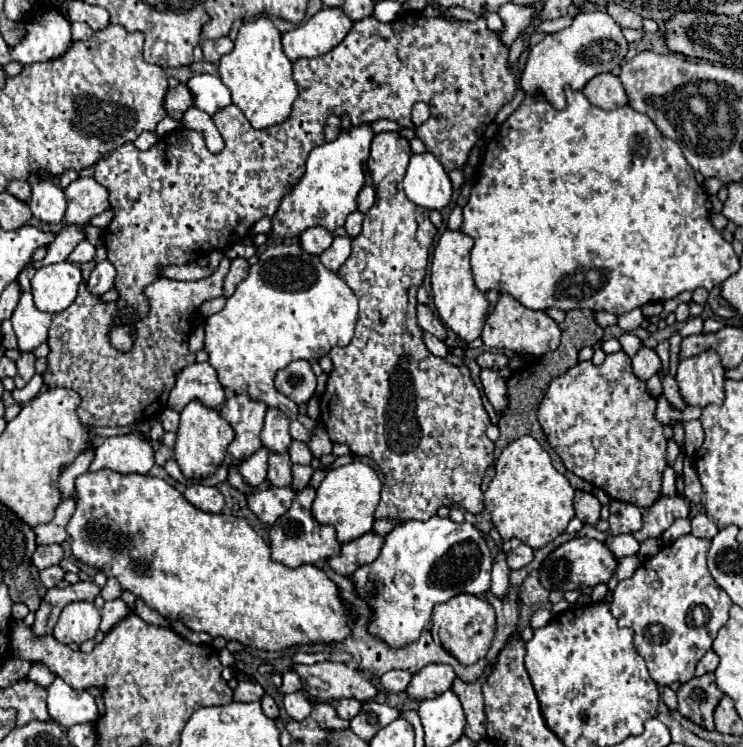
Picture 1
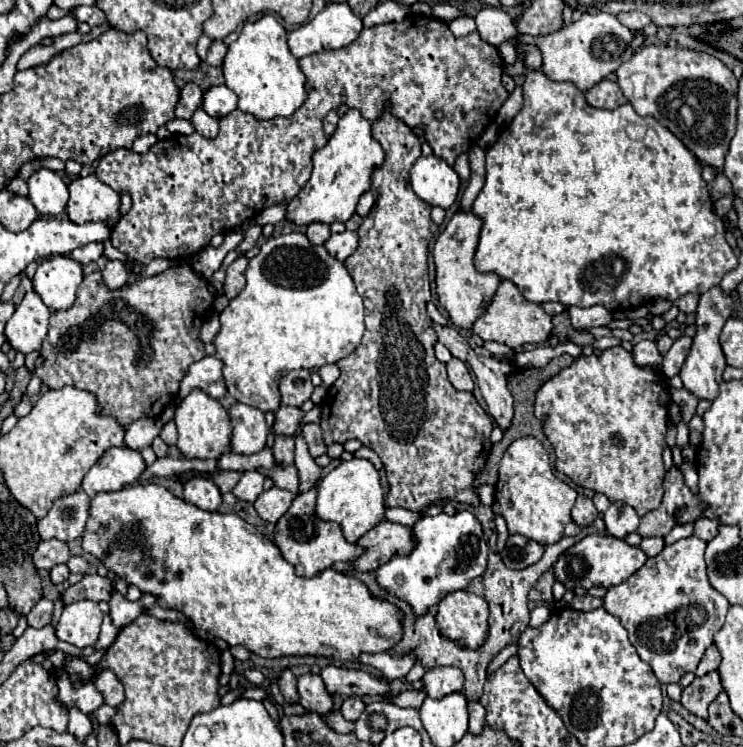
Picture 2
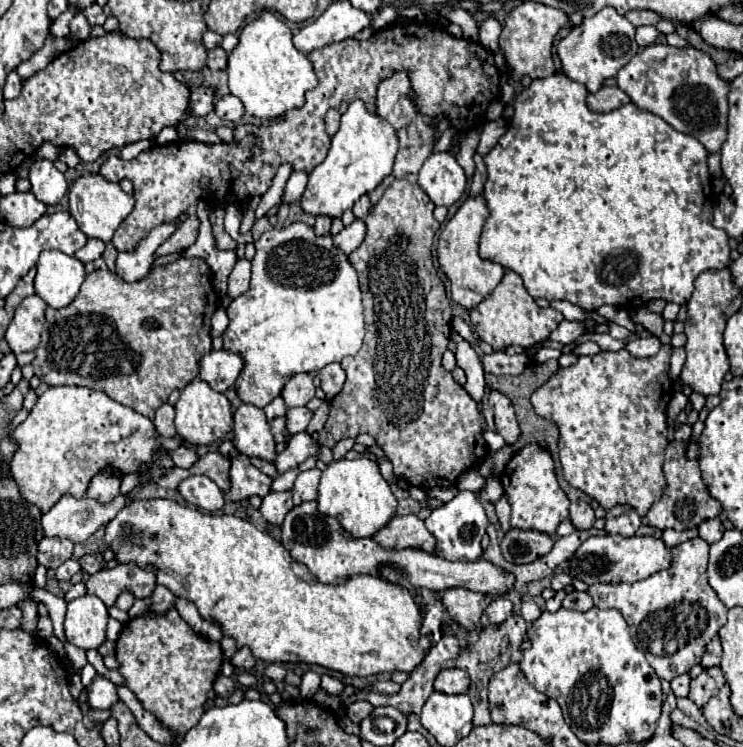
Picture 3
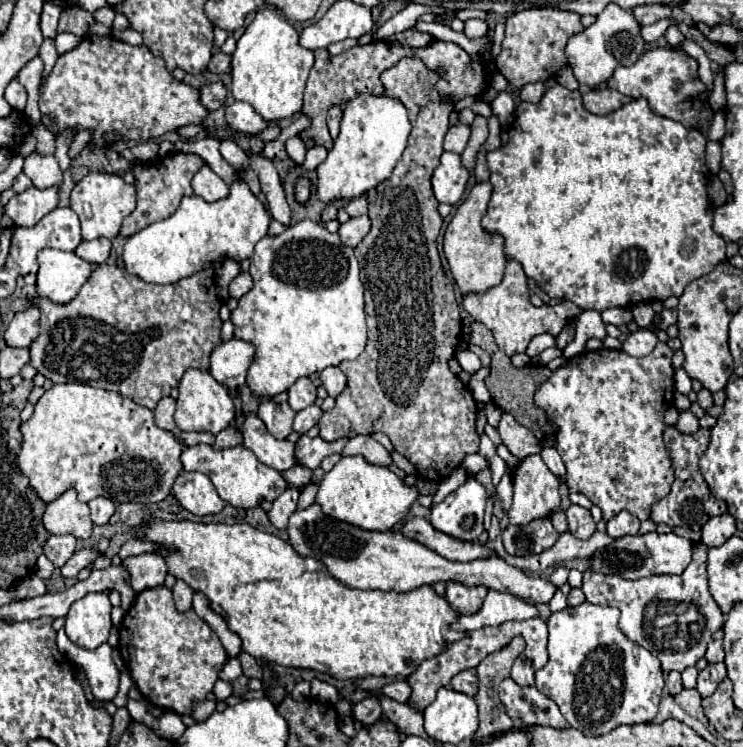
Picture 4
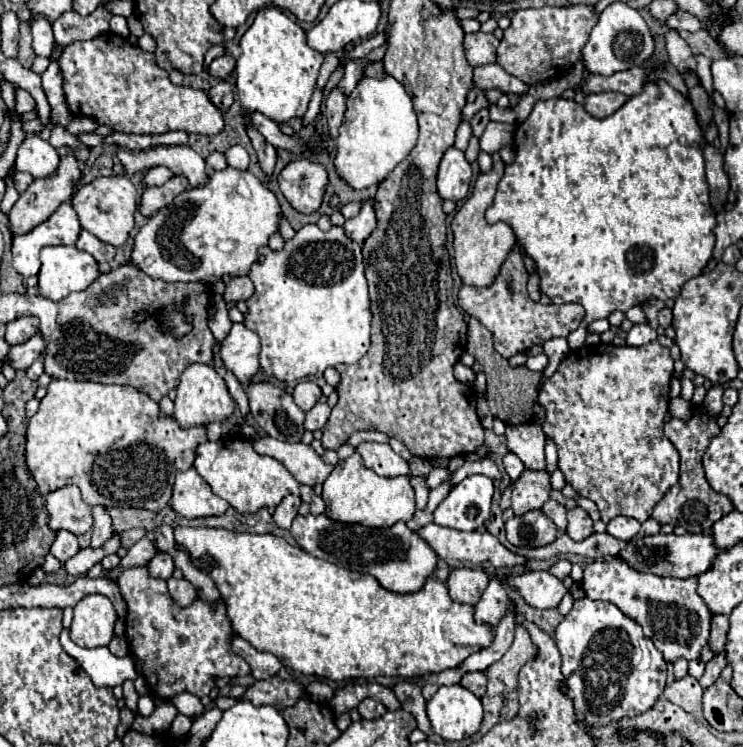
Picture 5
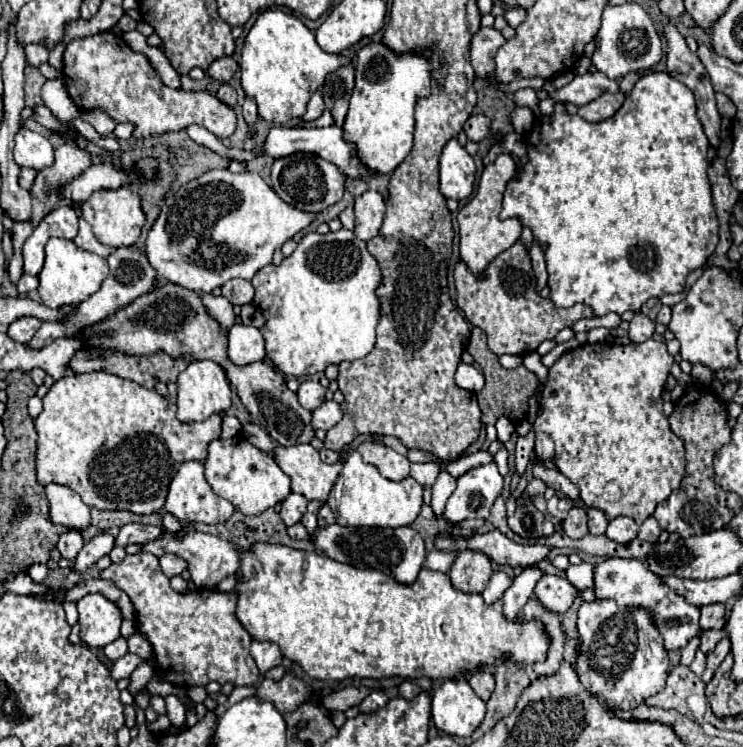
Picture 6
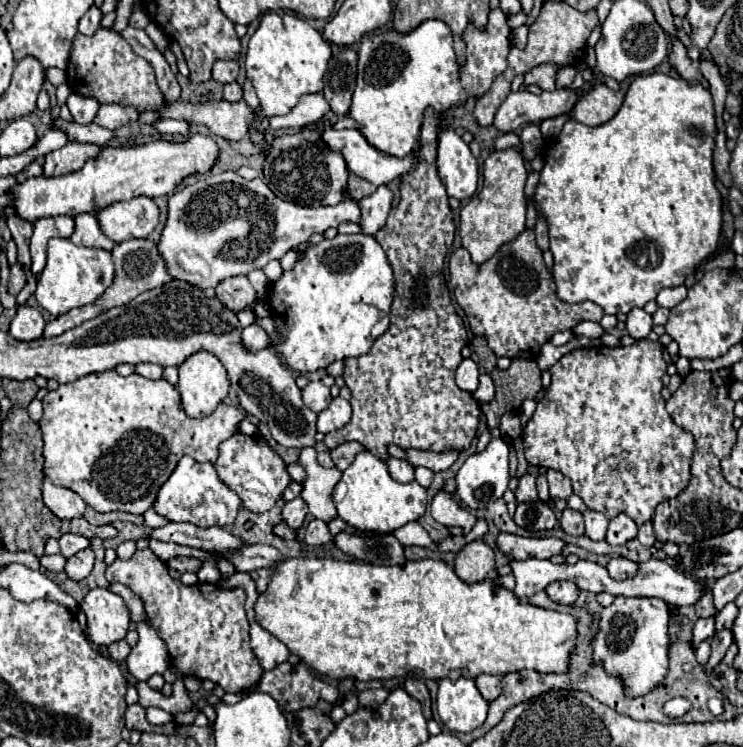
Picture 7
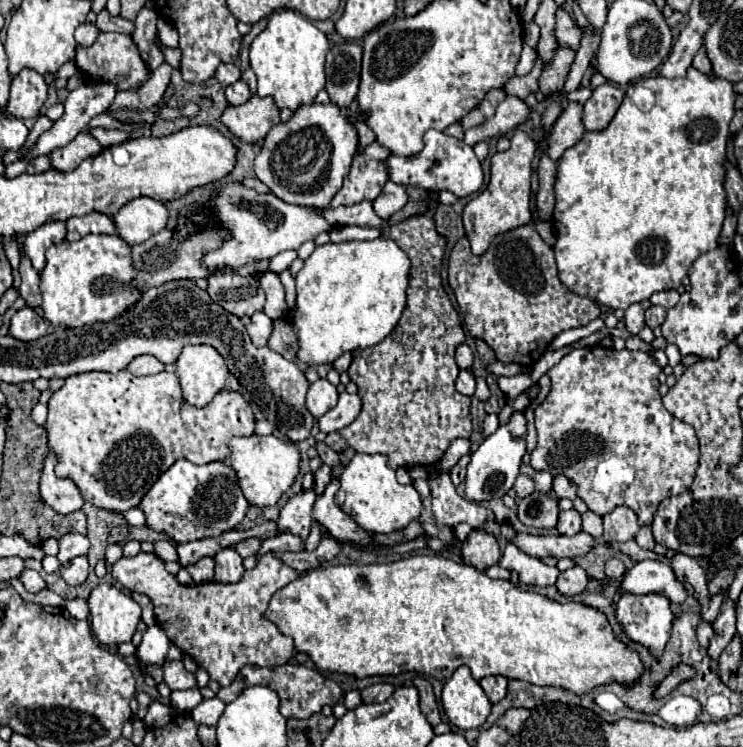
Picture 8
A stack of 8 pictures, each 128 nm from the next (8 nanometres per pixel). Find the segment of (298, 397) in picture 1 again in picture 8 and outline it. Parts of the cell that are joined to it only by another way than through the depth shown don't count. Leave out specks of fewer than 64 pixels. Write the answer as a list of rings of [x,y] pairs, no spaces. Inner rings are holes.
[[[320,378],[314,384],[310,384],[308,396],[306,396],[306,406],[314,418],[320,418],[322,414],[326,414],[330,408],[334,408],[336,402],[338,402],[336,386],[332,386],[326,378]]]

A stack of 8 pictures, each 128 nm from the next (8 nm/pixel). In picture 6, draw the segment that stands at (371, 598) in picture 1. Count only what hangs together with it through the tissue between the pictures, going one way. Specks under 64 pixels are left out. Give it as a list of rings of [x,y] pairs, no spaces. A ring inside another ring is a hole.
[[[494,462],[468,470],[458,478],[458,488],[446,502],[444,520],[448,524],[458,524],[462,520],[488,518],[502,484],[504,480]]]

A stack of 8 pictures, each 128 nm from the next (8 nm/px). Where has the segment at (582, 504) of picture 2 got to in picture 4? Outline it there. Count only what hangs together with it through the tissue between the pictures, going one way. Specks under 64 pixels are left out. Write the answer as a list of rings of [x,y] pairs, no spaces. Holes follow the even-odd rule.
[[[572,504],[566,510],[566,518],[568,518],[570,532],[574,536],[578,536],[578,538],[590,538],[596,532],[596,522],[592,520],[590,510],[586,510],[586,508],[578,506],[578,504]]]

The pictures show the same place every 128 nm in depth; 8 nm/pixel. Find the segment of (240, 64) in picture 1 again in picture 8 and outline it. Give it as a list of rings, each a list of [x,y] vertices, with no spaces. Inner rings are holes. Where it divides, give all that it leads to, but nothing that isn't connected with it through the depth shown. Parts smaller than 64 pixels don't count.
[[[278,10],[270,16],[268,26],[252,40],[250,68],[258,78],[258,96],[272,96],[276,108],[296,110],[312,104],[324,88],[324,60],[330,42],[306,16],[296,10]]]

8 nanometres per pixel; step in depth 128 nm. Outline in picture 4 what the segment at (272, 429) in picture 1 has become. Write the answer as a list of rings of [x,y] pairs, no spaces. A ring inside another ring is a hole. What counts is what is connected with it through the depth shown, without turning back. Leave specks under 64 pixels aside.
[[[312,404],[312,406],[308,406],[308,408],[304,408],[304,410],[300,410],[298,414],[296,414],[296,418],[294,418],[294,432],[298,432],[298,434],[304,434],[304,432],[308,432],[314,424],[318,424],[318,420],[322,418],[322,410],[320,410],[320,406],[316,406],[316,404]]]

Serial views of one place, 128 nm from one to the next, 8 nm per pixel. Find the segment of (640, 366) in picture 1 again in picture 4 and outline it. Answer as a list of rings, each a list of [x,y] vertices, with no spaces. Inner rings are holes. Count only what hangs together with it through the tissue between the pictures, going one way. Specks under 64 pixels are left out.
[[[640,328],[638,332],[630,334],[630,336],[624,340],[622,350],[624,350],[626,354],[630,354],[630,356],[646,356],[646,354],[650,354],[650,352],[654,350],[656,344],[658,344],[656,334],[650,332],[650,330],[642,330],[642,328]]]

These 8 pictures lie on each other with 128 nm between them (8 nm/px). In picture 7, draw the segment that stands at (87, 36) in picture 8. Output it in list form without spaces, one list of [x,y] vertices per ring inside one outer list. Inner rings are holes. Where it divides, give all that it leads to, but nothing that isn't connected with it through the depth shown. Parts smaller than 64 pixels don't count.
[[[90,6],[88,12],[82,16],[80,20],[80,26],[78,26],[78,32],[86,34],[86,36],[92,36],[98,28],[100,28],[100,20],[102,20],[102,12],[98,6]]]

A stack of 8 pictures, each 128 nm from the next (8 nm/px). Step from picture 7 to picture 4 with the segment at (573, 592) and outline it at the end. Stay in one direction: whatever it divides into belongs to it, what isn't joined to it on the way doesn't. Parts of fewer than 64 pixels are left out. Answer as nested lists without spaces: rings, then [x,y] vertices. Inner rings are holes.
[[[312,504],[306,510],[296,510],[290,516],[288,536],[292,548],[300,556],[320,560],[328,568],[328,574],[348,588],[408,592],[420,586],[434,586],[436,582],[460,582],[466,586],[486,586],[488,590],[508,592],[534,604],[550,602],[556,592],[548,580],[530,578],[522,570],[506,564],[502,558],[490,556],[472,562],[452,562],[434,550],[406,538],[402,532],[366,532],[352,524],[328,518],[322,514],[322,508],[318,504]]]

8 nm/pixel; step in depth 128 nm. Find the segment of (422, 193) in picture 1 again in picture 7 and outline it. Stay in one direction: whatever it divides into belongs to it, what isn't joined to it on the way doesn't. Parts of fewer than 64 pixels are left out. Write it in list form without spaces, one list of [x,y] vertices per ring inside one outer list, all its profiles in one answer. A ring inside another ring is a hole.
[[[444,128],[438,136],[438,174],[448,196],[464,200],[478,188],[478,164],[468,144],[452,130]]]

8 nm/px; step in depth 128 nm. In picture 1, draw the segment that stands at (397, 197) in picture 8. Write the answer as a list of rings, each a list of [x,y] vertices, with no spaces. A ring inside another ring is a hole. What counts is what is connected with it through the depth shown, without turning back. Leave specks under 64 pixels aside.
[[[336,236],[334,242],[332,242],[332,246],[320,254],[320,262],[322,262],[328,270],[338,272],[338,268],[346,262],[346,258],[350,256],[350,252],[352,252],[350,238],[348,238],[348,236]]]

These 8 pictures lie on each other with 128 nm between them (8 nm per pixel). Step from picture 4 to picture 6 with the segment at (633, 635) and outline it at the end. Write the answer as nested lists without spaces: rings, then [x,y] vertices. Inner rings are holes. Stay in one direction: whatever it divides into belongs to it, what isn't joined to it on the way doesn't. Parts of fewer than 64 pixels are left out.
[[[606,558],[604,562],[594,566],[594,594],[598,600],[614,600],[618,606],[636,606],[646,608],[652,614],[654,626],[660,630],[664,638],[666,650],[680,650],[692,638],[700,636],[700,608],[688,604],[684,596],[668,588],[660,576],[652,574],[640,560],[636,558]]]

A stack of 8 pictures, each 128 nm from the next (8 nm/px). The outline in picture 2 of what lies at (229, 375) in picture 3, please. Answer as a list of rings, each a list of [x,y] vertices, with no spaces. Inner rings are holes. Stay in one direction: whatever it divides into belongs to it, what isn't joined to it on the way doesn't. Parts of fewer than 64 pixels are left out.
[[[206,356],[188,368],[178,390],[178,400],[184,400],[194,388],[200,388],[214,400],[220,400],[226,394],[222,362],[216,356]]]

